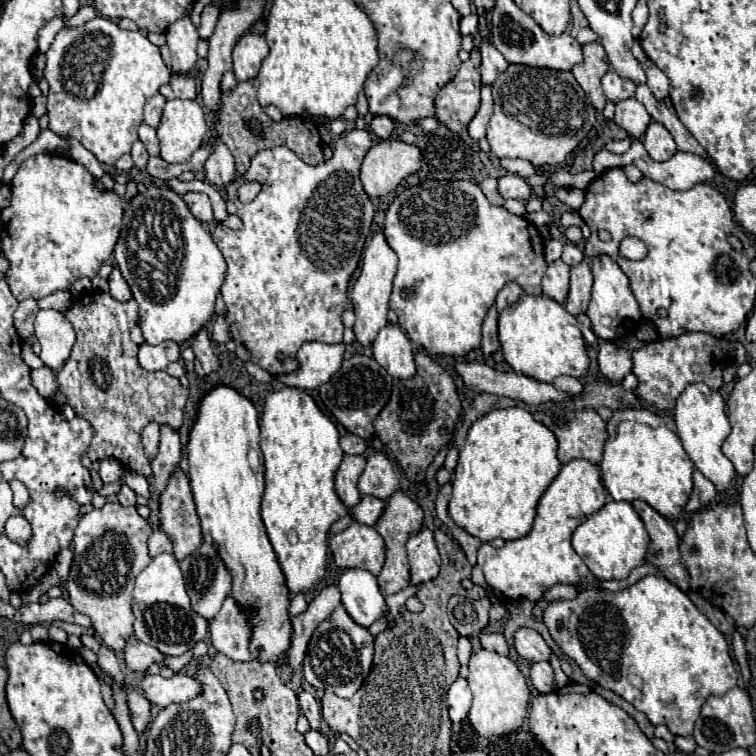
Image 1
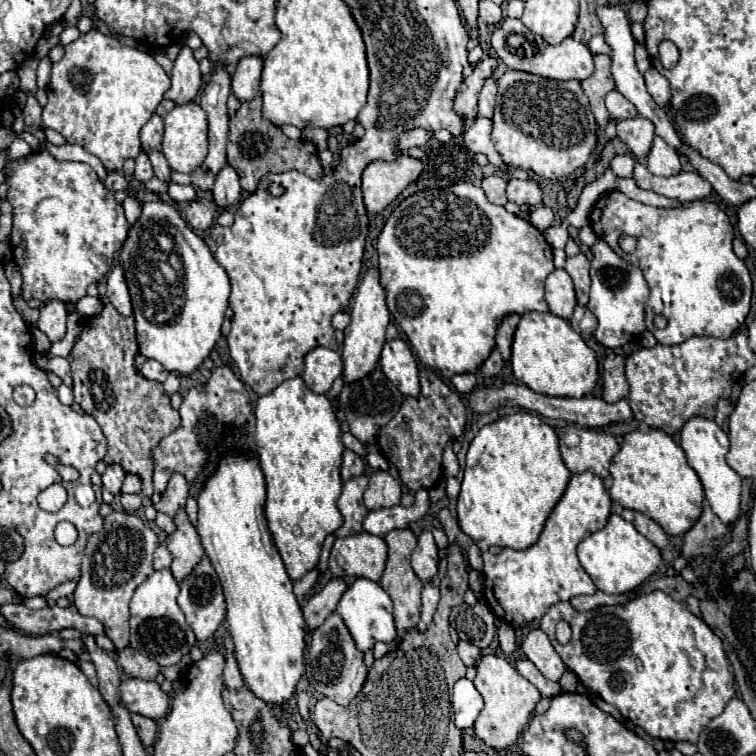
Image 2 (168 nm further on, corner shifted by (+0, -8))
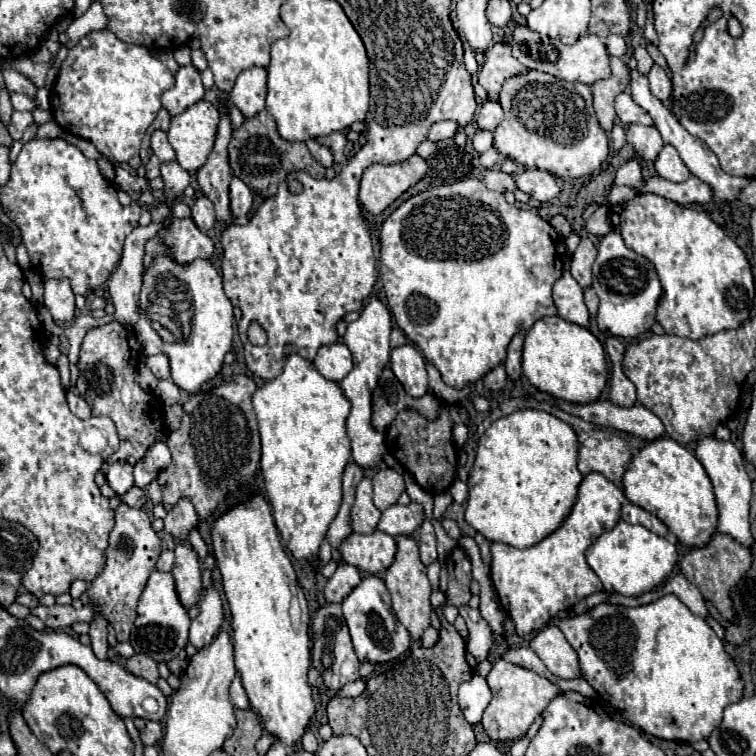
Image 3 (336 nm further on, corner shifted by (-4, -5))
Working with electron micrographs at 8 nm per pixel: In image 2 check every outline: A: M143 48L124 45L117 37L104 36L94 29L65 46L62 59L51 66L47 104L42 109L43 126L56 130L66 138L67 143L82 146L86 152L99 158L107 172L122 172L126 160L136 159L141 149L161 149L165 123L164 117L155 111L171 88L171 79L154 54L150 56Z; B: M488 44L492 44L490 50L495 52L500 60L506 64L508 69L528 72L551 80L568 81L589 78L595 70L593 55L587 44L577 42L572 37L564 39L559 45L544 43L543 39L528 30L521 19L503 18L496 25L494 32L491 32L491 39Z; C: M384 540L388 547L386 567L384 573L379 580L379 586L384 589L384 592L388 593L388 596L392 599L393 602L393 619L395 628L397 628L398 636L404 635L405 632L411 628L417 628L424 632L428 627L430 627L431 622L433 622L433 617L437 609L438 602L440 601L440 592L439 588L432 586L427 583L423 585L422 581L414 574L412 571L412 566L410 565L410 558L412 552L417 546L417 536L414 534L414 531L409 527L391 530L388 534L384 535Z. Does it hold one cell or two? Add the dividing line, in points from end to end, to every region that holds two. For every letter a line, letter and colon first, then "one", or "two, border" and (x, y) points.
A: two, border (155, 113), (139, 130), (138, 137), (141, 148)
B: one
C: two, border (423, 585), (420, 592), (420, 611), (415, 626)

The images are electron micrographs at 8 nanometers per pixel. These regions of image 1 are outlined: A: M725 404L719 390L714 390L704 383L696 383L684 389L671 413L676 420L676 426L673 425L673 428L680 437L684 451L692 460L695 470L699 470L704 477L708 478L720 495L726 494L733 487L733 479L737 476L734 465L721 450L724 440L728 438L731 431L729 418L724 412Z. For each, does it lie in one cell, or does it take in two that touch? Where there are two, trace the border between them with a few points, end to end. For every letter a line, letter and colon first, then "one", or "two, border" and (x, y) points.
A: one

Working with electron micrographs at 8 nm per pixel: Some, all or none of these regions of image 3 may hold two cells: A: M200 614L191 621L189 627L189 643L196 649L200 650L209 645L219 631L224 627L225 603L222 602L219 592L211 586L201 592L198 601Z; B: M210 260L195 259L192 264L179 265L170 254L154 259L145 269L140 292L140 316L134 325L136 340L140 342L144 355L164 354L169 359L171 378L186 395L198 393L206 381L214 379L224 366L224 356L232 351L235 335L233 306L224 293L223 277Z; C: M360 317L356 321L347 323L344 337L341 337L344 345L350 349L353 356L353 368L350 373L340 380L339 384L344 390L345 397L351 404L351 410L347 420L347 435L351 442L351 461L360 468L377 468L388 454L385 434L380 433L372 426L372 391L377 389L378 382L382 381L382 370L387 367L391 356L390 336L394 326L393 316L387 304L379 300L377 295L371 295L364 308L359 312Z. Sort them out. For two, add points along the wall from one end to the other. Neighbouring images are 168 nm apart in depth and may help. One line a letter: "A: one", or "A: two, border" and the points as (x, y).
A: one
B: one
C: one

